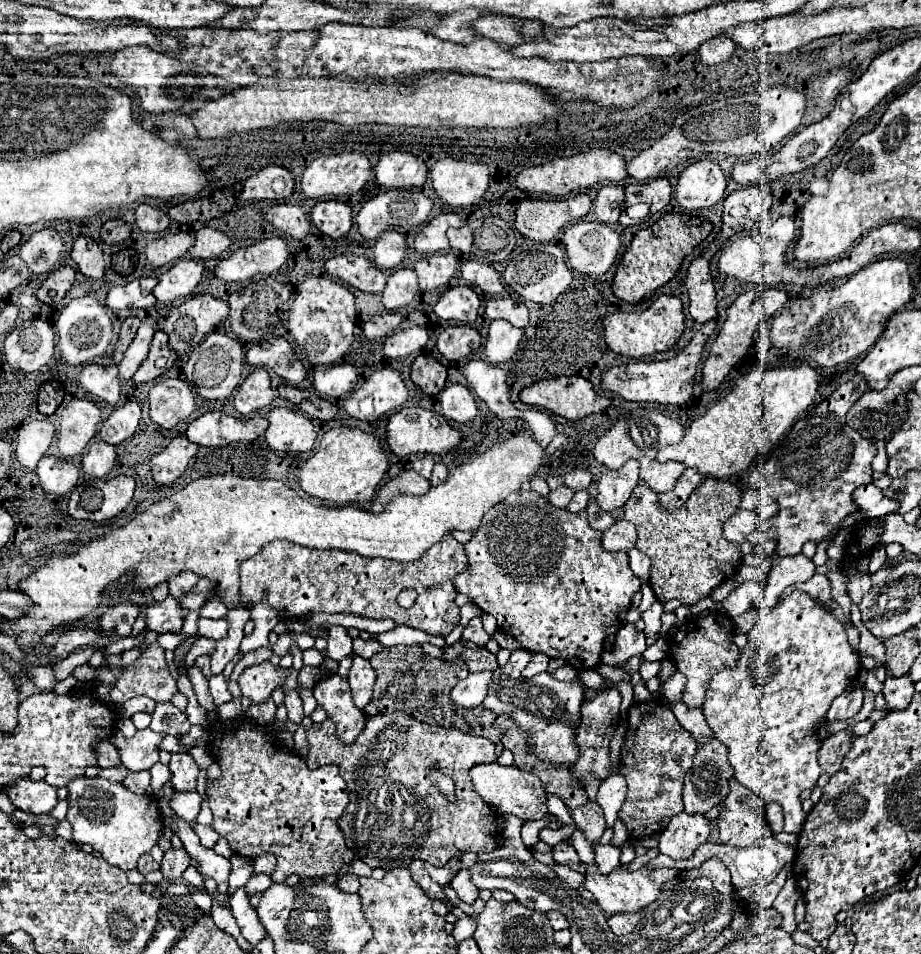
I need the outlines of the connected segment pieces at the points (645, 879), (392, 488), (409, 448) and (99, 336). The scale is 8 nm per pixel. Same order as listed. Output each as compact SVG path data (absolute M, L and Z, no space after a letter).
M590 866L586 872L584 888L594 894L596 904L606 912L606 916L618 914L618 912L636 912L646 908L650 902L654 902L660 894L660 886L666 880L672 880L678 876L676 868L640 868L640 870L626 870L622 866L614 868L610 874L602 874L596 866Z
M404 470L400 476L388 480L384 486L380 486L374 502L370 504L372 514L380 514L396 496L410 494L410 496L422 496L430 490L430 482L422 478L414 470Z
M420 406L402 408L400 412L392 414L390 422L388 422L388 444L390 444L390 450L400 458L412 456L412 454L446 456L446 454L454 452L460 446L460 442L462 442L460 430L452 428L448 424L448 420L444 416L440 416L438 412L424 410Z
M94 294L72 300L60 312L60 316L56 320L56 328L58 328L58 348L60 348L62 360L66 360L72 366L86 364L86 362L92 362L94 358L102 356L112 338L112 322L110 322L108 308L102 306Z

